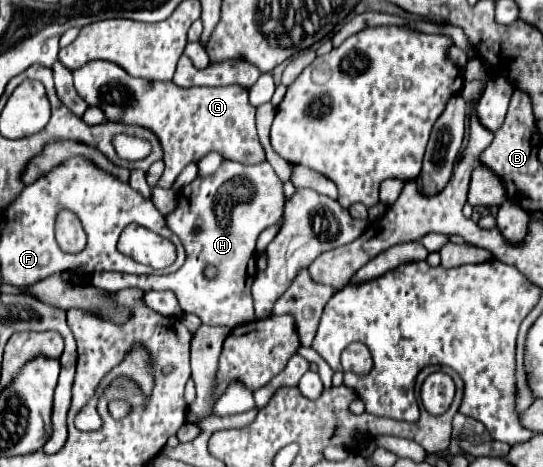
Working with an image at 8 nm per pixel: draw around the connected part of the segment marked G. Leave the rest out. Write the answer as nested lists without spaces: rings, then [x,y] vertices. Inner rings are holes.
[[[90,61],[84,67],[74,71],[74,87],[80,93],[80,97],[94,107],[100,107],[106,113],[106,119],[110,121],[122,121],[122,123],[130,123],[134,125],[134,121],[138,121],[138,125],[154,131],[162,143],[164,149],[164,173],[158,179],[158,187],[162,189],[170,189],[176,181],[176,177],[180,175],[180,171],[192,163],[202,159],[206,153],[210,151],[218,151],[224,153],[226,159],[230,161],[238,161],[238,163],[246,163],[246,165],[254,165],[254,163],[262,163],[264,157],[264,149],[258,141],[258,133],[256,133],[256,123],[254,123],[254,113],[256,109],[248,103],[248,91],[240,85],[228,85],[228,87],[176,87],[172,85],[172,81],[162,83],[162,81],[146,81],[146,79],[134,79],[130,77],[122,67],[118,67],[116,63],[106,63],[106,61]]]

